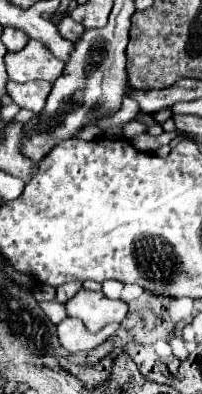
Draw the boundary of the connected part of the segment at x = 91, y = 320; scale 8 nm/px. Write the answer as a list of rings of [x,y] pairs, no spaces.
[[[81,289],[75,297],[65,303],[67,315],[77,317],[85,323],[91,333],[101,331],[109,323],[121,323],[127,315],[127,305],[123,301],[107,299],[101,291],[85,291]]]

